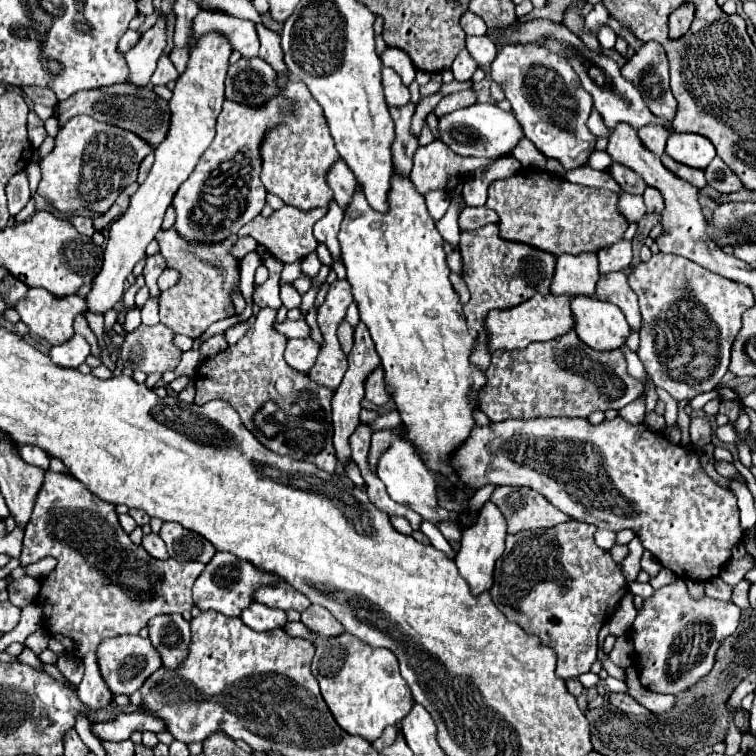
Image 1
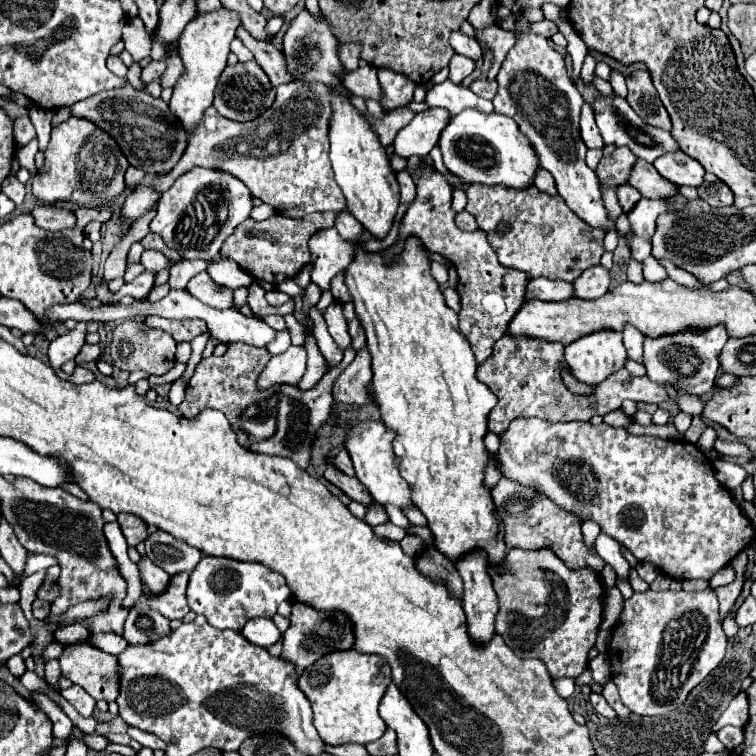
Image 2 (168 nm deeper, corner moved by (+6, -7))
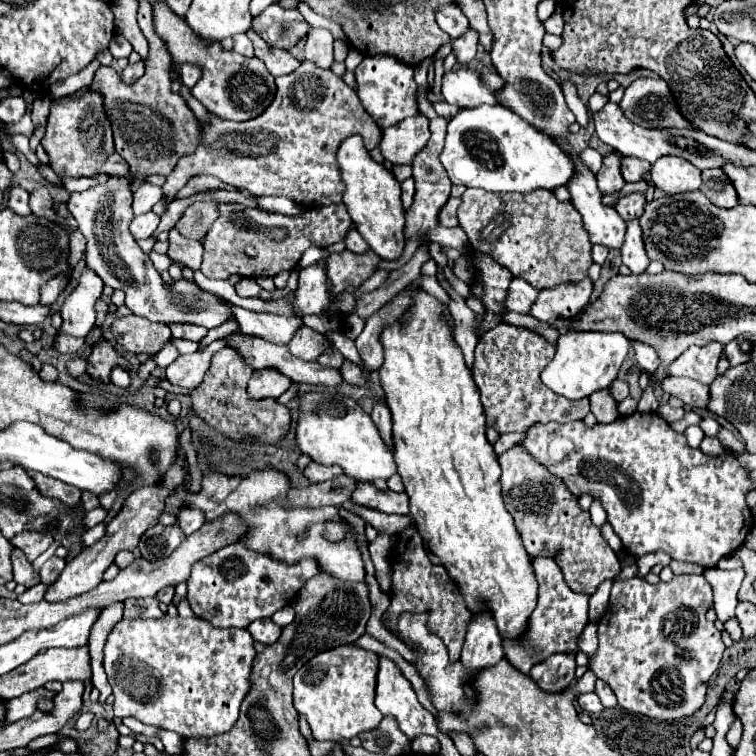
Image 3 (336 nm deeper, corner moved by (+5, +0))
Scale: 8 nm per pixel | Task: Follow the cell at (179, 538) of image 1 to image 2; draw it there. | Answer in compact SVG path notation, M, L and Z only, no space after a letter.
M156 530L146 538L146 554L154 564L164 568L170 576L178 572L190 574L204 556L198 548L176 540L172 534L164 530Z

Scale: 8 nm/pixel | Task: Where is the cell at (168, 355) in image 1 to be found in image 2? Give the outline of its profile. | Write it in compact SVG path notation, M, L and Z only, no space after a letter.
M122 322L120 326L114 328L112 332L112 344L110 344L110 356L112 364L124 372L138 372L144 370L148 374L164 376L172 366L174 366L174 352L176 352L176 342L170 334L164 330L152 330L144 322Z

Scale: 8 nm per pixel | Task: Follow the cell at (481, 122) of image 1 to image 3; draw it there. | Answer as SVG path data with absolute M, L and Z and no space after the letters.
M481 105L461 109L447 125L441 163L453 185L481 187L497 193L529 193L535 189L557 189L567 185L575 173L571 157L543 131L521 119L503 105Z

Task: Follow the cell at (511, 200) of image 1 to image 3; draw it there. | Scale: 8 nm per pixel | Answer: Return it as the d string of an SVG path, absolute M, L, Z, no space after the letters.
M467 189L461 199L463 203L457 209L457 219L459 227L467 233L471 247L483 255L493 257L493 261L509 269L513 277L529 281L529 285L539 291L587 277L587 269L593 263L589 233L583 227L579 211L569 201L557 201L555 195L547 189L537 189L533 193L489 193L485 189Z

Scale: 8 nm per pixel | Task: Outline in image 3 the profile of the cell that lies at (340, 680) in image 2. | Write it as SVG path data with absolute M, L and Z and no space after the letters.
M343 645L315 655L297 671L293 677L293 707L307 719L313 739L341 743L379 725L383 715L373 703L377 661L373 651Z

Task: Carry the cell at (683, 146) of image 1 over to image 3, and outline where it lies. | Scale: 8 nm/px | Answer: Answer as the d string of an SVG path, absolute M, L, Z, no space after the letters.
M661 157L657 163L651 165L651 179L657 189L663 189L667 195L675 195L685 191L697 191L701 185L701 171L681 157Z

